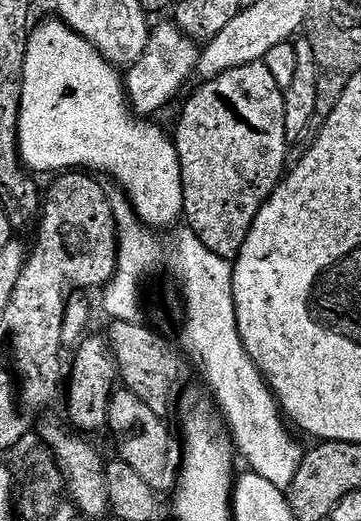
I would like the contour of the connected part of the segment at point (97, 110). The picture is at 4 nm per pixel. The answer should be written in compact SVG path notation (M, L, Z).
M58 18L30 29L19 111L19 159L32 173L59 174L64 170L90 170L95 174L104 172L104 177L123 188L135 207L135 213L148 228L170 229L176 223L174 220L183 216L181 162L174 139L151 123L155 122L137 118L129 105L120 69L101 56L88 40L81 38L81 34Z

